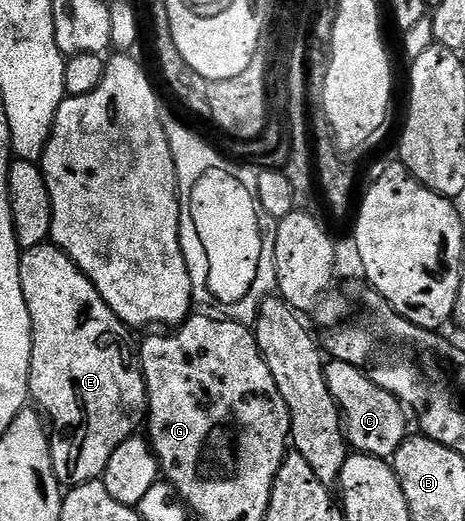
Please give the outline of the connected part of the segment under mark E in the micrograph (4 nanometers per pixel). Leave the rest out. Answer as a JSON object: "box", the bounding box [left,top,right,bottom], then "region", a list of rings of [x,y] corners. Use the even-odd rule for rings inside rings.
{"box":[20,244,148,488],"region":[[[55,244],[35,246],[21,253],[20,283],[32,325],[28,392],[50,423],[54,476],[68,488],[103,479],[106,464],[110,464],[110,456],[114,456],[118,444],[145,425],[148,412],[148,389],[134,353],[134,342],[132,346],[128,339],[129,327],[102,300],[96,285]]]}

